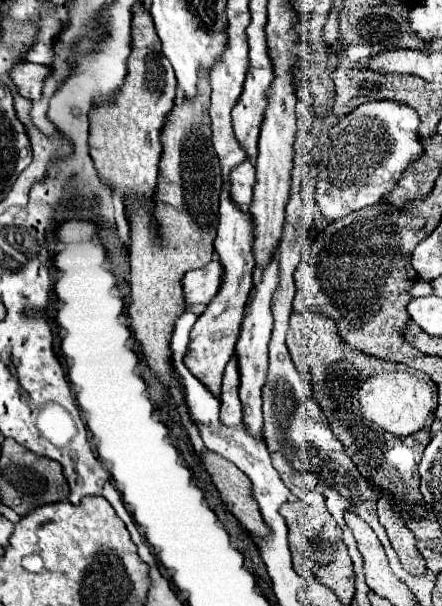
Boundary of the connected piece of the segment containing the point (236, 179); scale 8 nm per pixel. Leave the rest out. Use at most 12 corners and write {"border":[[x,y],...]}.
{"border":[[237,164],[229,172],[229,198],[251,206],[255,168]]}

